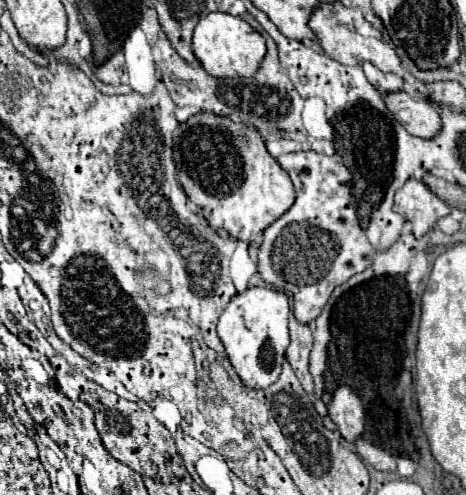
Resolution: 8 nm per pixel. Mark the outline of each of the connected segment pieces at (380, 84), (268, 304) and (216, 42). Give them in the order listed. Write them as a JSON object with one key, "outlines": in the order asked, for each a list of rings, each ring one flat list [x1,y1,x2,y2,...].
{"outlines":[[[363,63,363,73,369,79,369,83,379,91,379,93,389,93,389,91,399,91,403,85,403,79,399,75,393,73,385,73,377,67,373,67,373,63]],[[251,287,241,295,235,295,219,317,217,335,225,345,227,357,249,389,267,389,279,379,281,365,285,361,285,349,289,345,289,299,285,293,267,287]],[[209,13,197,23,193,33,193,53,201,67,215,79,253,77,265,57,265,51,265,39,253,31,249,23,227,13]]]}

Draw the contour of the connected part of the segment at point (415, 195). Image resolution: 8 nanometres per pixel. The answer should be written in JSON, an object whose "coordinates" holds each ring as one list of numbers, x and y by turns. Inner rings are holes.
{"coordinates":[[409,179,397,193,395,193,395,207,399,215,403,215,411,227,413,235,421,239,431,227,435,227,437,219,449,215,449,207,431,193,421,181]]}

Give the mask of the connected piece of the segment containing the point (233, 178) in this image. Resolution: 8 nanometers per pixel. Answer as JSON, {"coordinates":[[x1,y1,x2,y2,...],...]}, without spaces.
{"coordinates":[[195,113,181,123,179,153,181,161,177,179,189,201,197,205,199,215,203,215,209,227,215,231,227,231,231,237,243,243,261,243,265,227,275,223,293,205,293,183,281,165,267,153,265,143,255,127,245,127,243,123,233,123,229,117,219,117,213,113]]}

